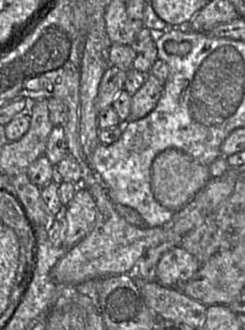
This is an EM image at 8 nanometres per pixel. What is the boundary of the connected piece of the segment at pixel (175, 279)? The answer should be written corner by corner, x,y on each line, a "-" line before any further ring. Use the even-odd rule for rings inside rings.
181,245
162,255
156,272
156,281
166,287
176,287
190,279
201,267
198,260

